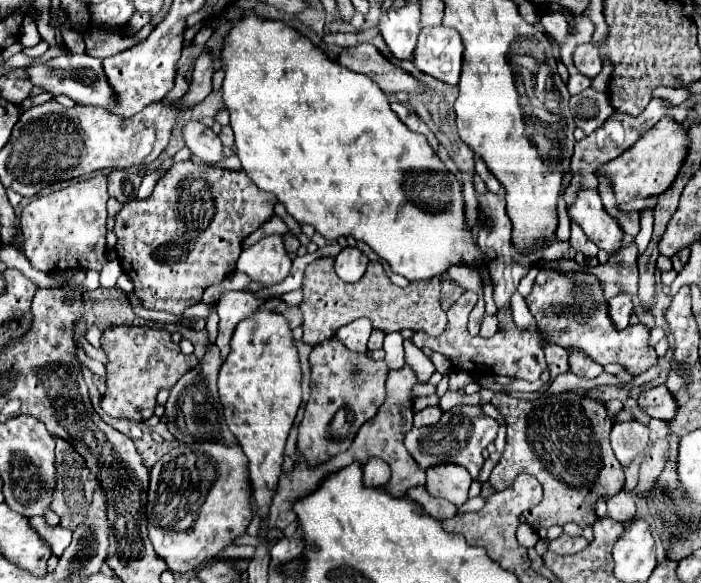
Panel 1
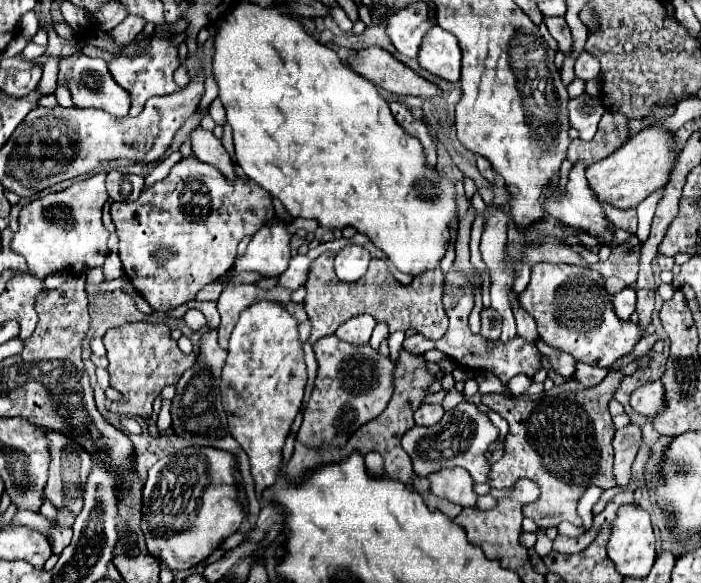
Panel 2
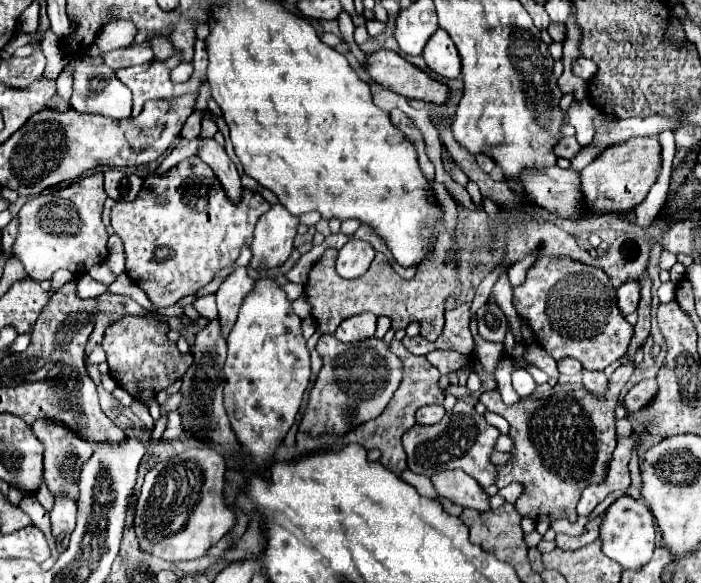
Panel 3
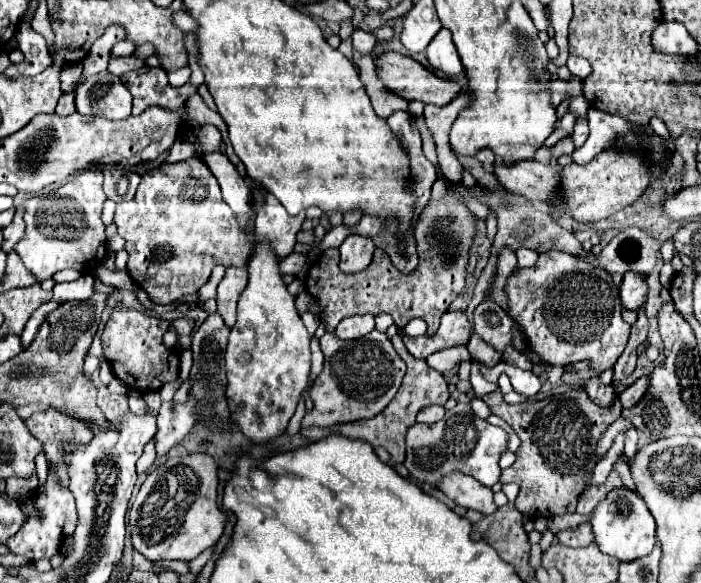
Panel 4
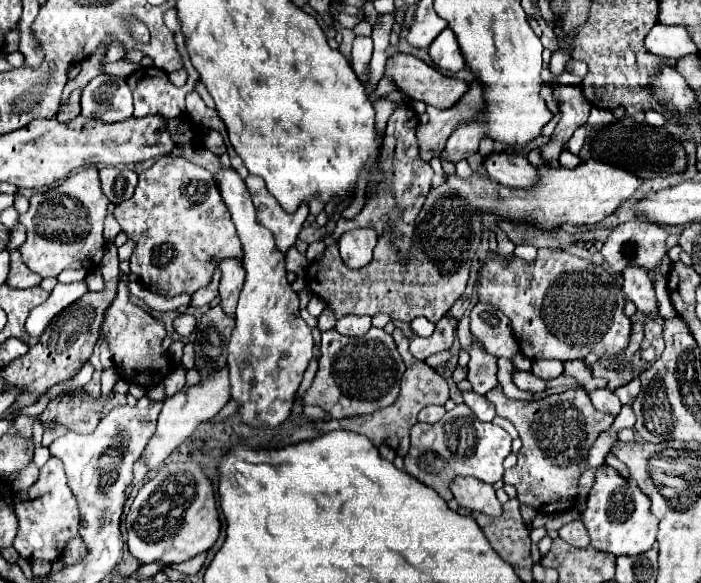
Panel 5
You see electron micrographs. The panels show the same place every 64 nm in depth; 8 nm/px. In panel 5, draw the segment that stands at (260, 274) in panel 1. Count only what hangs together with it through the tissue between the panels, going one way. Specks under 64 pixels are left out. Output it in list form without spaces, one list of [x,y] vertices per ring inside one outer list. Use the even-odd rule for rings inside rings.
[[[248,176],[246,186],[252,194],[252,202],[258,212],[258,222],[272,232],[276,248],[286,254],[288,248],[294,246],[304,220],[308,218],[308,206],[300,206],[294,214],[288,214],[284,212],[284,208],[280,208],[278,200],[266,190],[264,180],[260,180],[258,176]]]

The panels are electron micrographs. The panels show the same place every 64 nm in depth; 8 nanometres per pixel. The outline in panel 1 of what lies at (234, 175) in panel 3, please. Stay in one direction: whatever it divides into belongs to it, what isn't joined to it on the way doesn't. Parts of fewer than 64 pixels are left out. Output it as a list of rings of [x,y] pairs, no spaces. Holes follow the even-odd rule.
[[[186,120],[182,126],[182,138],[190,152],[204,162],[220,162],[222,156],[222,142],[212,132],[212,128],[204,126],[198,120]]]

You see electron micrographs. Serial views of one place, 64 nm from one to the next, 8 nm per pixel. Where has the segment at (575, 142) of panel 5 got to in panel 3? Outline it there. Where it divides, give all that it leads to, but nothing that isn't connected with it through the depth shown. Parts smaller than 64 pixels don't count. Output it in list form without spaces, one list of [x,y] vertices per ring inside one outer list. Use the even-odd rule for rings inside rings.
[[[590,98],[574,100],[568,108],[568,124],[576,128],[576,140],[582,146],[588,146],[594,138],[594,118],[600,114],[600,110],[592,104]]]

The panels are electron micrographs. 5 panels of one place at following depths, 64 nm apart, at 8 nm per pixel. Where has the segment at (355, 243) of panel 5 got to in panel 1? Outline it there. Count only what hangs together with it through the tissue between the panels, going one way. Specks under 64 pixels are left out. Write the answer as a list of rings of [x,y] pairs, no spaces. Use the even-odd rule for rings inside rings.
[[[344,248],[338,256],[336,256],[336,274],[344,280],[344,282],[358,282],[368,266],[368,258],[358,250],[358,248]]]

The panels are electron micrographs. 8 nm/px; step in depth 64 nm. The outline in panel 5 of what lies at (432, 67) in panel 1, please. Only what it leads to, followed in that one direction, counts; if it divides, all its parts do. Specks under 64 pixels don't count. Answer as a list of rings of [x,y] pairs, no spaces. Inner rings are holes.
[[[444,28],[434,38],[434,42],[428,48],[428,54],[430,54],[432,62],[442,70],[450,70],[452,73],[457,73],[466,66],[462,54],[460,54],[460,46],[454,40],[454,32],[450,28]]]

